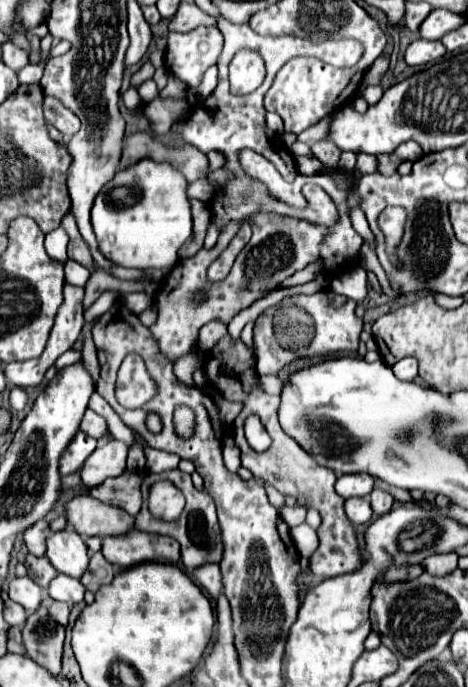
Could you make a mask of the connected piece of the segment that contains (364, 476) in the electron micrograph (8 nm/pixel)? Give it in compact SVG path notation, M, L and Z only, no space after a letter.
M358 473L358 475L342 475L336 481L336 493L344 499L348 497L364 497L372 491L374 487L374 477L368 473Z

